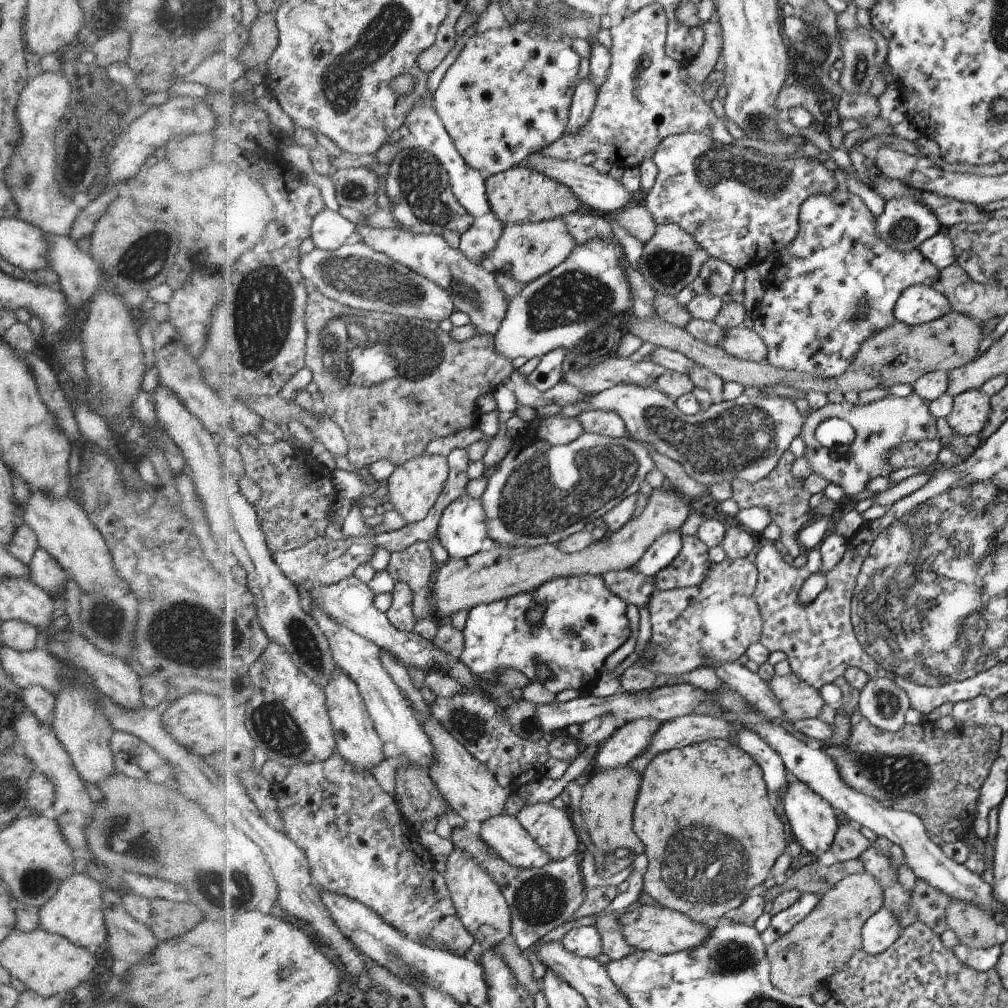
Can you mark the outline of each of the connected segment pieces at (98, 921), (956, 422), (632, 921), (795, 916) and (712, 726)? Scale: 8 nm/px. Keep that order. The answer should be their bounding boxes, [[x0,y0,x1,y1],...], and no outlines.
[[39,872,107,950],[946,388,992,437],[616,904,710,955],[762,894,821,947],[628,715,740,776]]

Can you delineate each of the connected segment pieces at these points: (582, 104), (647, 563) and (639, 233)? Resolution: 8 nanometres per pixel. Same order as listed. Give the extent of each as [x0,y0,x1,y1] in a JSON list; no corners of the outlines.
[[570,75,597,134],[634,531,682,576],[611,200,657,244]]

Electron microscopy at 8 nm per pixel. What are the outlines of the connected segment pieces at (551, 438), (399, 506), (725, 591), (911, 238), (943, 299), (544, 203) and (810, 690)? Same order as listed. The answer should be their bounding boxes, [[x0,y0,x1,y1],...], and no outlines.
[[538,415,583,445],[388,452,451,524],[647,557,764,674],[876,197,940,253],[896,286,952,326],[485,166,582,223],[767,673,825,722]]

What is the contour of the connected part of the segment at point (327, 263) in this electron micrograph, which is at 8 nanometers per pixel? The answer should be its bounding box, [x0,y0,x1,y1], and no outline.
[301,239,457,323]

